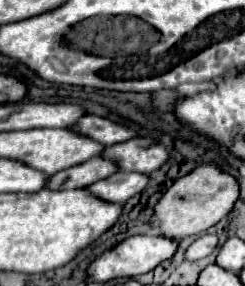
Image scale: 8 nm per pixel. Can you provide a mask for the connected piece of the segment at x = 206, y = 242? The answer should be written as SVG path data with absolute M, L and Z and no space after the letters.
M203 234L199 236L185 252L185 260L201 260L213 252L217 246L217 236L215 234Z

